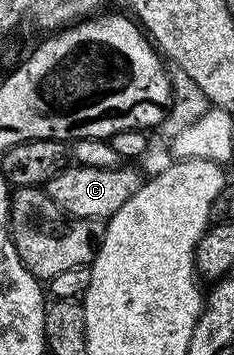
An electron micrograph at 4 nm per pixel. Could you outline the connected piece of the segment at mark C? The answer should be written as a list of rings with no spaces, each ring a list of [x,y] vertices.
[[[119,164],[108,168],[92,168],[91,166],[67,165],[44,189],[50,201],[67,215],[95,220],[109,220],[116,211],[142,187],[144,174],[137,170],[134,164]]]

